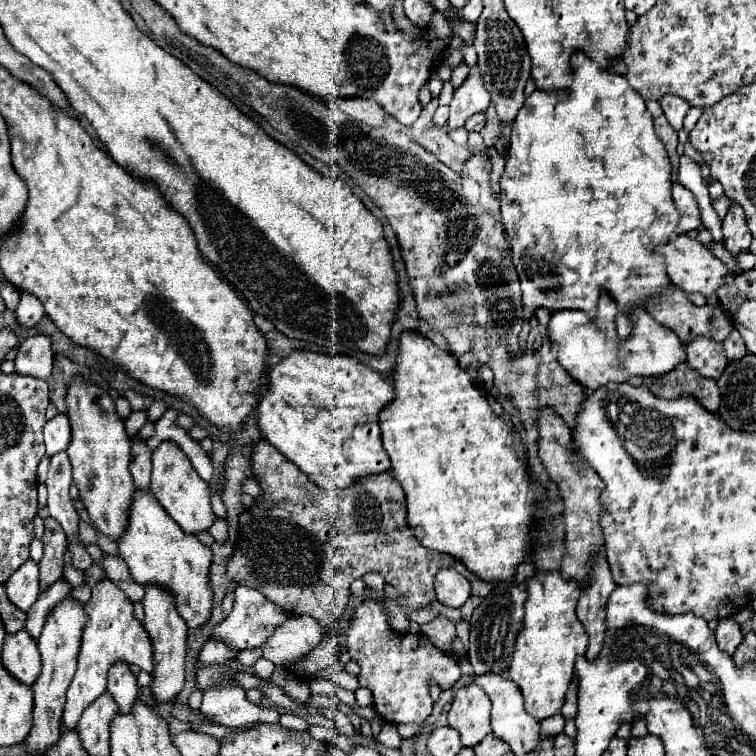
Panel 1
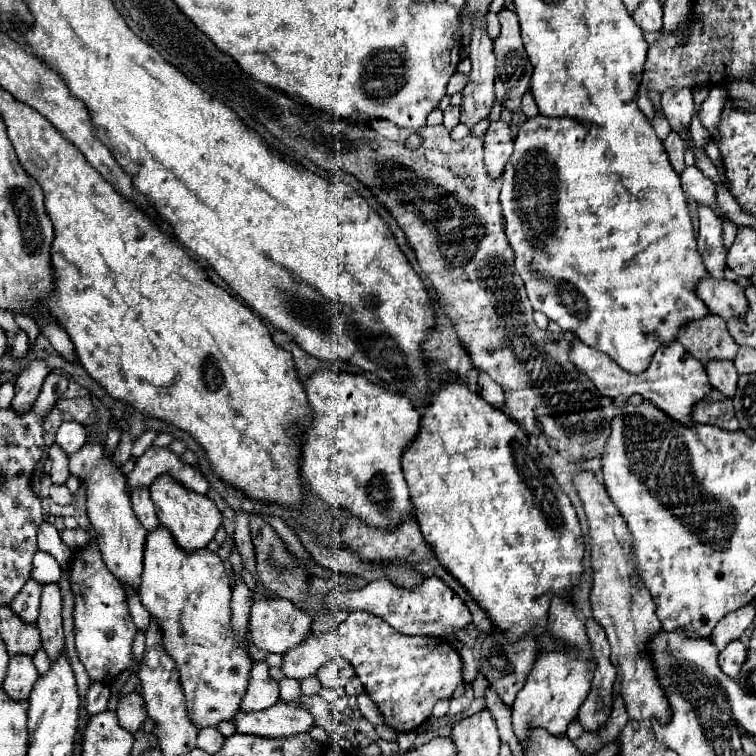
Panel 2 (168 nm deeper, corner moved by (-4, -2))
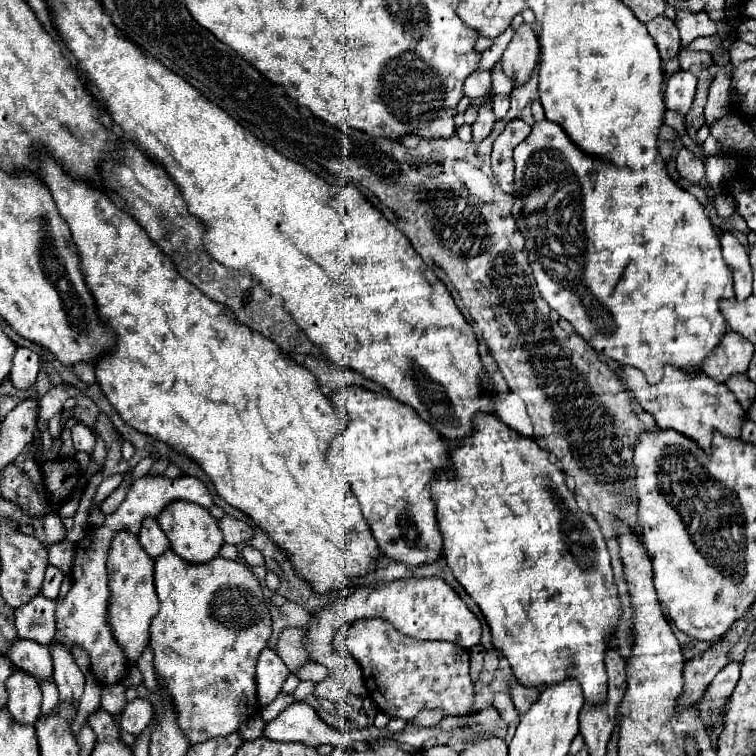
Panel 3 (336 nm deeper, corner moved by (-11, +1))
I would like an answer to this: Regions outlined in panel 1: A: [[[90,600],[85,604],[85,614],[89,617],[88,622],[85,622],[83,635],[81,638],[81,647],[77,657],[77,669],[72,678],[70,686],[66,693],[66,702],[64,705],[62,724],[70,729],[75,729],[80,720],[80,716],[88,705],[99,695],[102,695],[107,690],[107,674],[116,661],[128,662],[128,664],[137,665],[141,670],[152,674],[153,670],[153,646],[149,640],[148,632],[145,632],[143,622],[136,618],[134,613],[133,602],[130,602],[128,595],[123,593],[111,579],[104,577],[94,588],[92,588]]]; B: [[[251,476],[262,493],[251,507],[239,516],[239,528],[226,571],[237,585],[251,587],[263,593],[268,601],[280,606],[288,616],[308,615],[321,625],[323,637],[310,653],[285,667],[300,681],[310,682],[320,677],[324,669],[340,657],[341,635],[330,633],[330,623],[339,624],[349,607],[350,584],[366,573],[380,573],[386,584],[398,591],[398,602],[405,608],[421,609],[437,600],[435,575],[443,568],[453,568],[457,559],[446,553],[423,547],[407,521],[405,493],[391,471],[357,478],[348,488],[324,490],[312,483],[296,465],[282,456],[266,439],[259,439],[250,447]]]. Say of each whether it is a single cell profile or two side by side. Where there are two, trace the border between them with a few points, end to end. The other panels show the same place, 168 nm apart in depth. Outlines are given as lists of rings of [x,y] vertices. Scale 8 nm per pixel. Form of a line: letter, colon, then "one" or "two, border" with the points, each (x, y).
A: one
B: one

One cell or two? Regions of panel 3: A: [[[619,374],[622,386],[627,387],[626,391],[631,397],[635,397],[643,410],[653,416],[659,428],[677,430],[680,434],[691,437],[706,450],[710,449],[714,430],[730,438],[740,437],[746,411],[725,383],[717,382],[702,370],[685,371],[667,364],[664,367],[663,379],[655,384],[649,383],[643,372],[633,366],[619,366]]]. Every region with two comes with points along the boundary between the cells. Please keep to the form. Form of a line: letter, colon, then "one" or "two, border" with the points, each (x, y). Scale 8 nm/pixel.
A: one

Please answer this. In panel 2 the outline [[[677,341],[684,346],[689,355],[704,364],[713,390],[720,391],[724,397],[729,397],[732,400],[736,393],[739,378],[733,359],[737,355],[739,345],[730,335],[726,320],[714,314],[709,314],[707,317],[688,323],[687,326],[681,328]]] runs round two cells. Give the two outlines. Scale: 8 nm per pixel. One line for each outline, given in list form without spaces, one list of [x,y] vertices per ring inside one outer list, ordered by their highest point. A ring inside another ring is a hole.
[[[714,314],[681,328],[677,341],[704,366],[713,360],[733,361],[739,350],[739,345],[728,331],[726,320]]]
[[[713,360],[705,366],[713,390],[718,390],[724,397],[734,398],[737,389],[739,373],[733,361]]]

